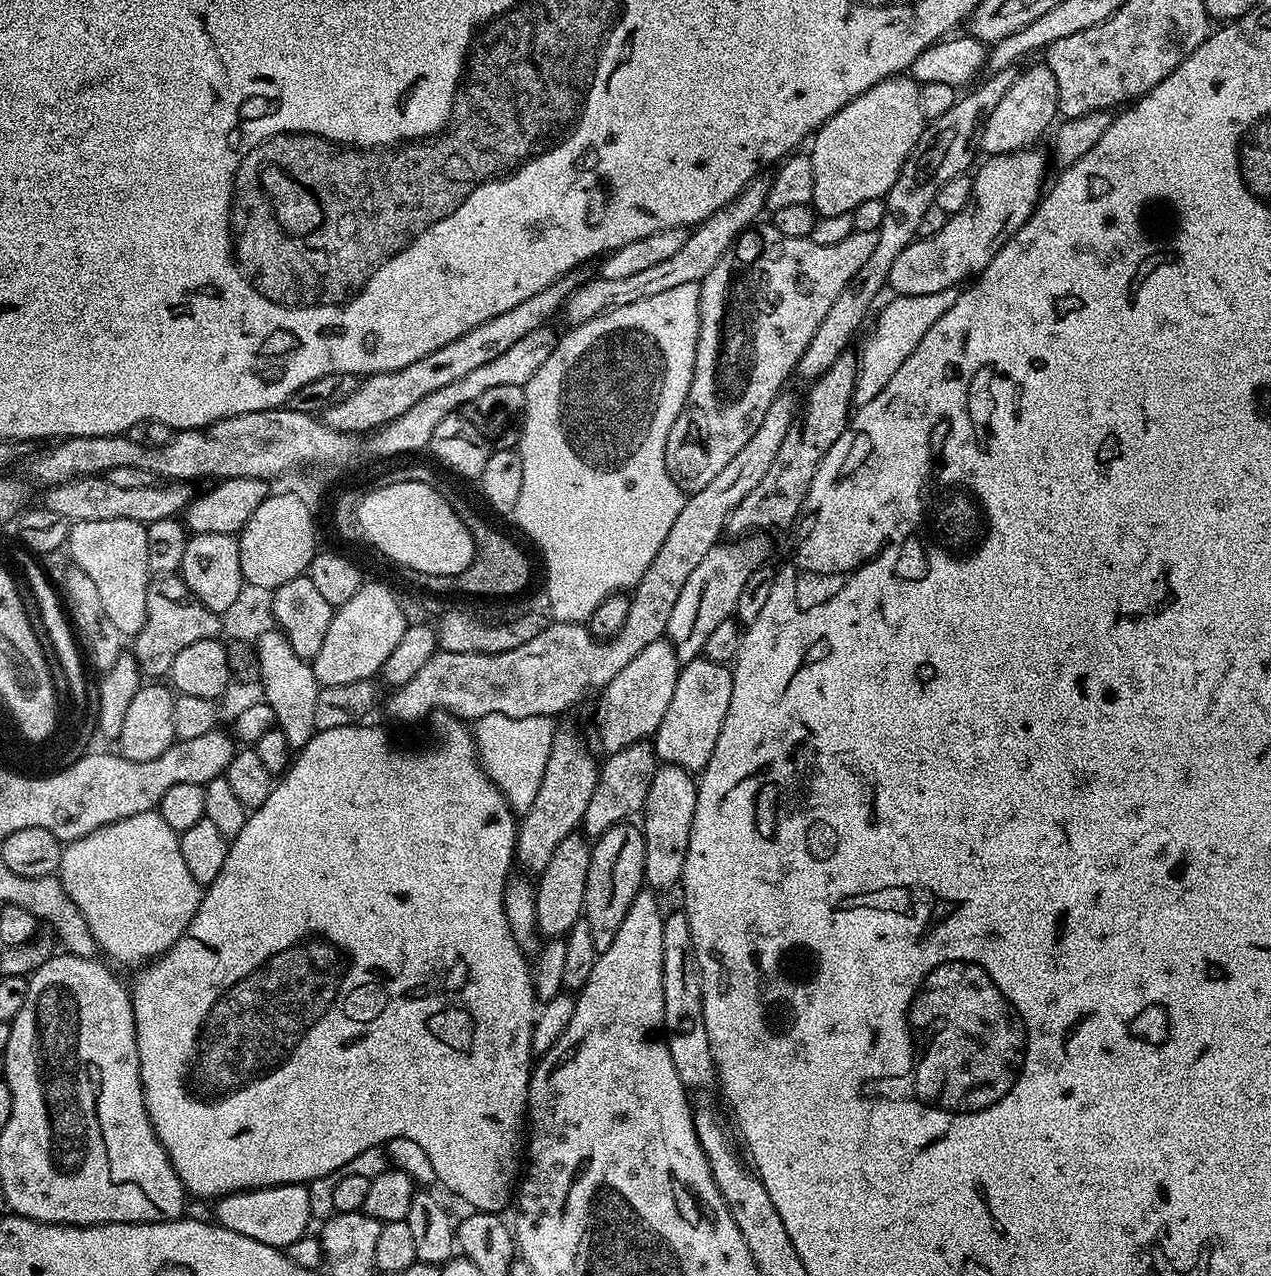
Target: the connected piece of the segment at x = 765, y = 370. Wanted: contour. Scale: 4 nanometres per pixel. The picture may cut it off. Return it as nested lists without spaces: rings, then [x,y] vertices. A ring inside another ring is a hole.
[[[764,222],[755,230],[741,232],[736,237],[735,244],[726,250],[726,254],[722,254],[718,266],[714,266],[714,270],[710,270],[708,277],[700,284],[700,329],[694,358],[694,374],[690,382],[690,394],[688,401],[684,404],[684,409],[678,414],[674,426],[670,426],[670,434],[666,438],[668,473],[672,475],[676,485],[685,494],[700,492],[706,486],[710,486],[710,482],[714,482],[714,477],[726,467],[726,462],[730,462],[730,458],[734,458],[734,454],[738,454],[738,450],[742,450],[742,446],[746,446],[746,442],[750,442],[750,434],[754,434],[754,430],[758,430],[758,422],[762,422],[766,410],[770,410],[770,402],[774,402],[774,398],[781,395],[783,388],[780,387],[787,382],[788,375],[790,377],[793,375],[796,363],[802,358],[806,346],[810,346],[810,338],[814,338],[814,330],[818,330],[822,318],[826,318],[826,313],[830,311],[834,298],[838,298],[838,294],[842,294],[842,286],[846,286],[846,282],[850,282],[850,278],[854,278],[854,274],[858,274],[858,269],[870,259],[870,254],[874,254],[874,246],[878,246],[876,232],[854,230],[846,238],[842,238],[842,242],[834,242],[834,246],[818,246],[818,242],[814,242],[810,238],[786,238],[786,234],[778,234],[778,230],[771,222]]]

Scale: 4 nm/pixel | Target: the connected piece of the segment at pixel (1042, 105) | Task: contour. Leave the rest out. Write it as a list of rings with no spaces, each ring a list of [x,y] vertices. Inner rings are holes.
[[[1047,63],[1030,65],[1025,72],[1021,71],[1017,75],[1014,86],[1006,90],[1002,102],[998,102],[998,107],[994,109],[994,114],[986,118],[978,137],[979,151],[984,151],[988,156],[1001,156],[1021,152],[1023,148],[1035,145],[1035,140],[1053,127],[1059,110],[1058,82],[1054,82],[1054,74],[1048,69]]]

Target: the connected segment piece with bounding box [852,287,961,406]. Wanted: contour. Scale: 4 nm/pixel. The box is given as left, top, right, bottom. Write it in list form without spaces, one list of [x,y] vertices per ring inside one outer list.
[[[959,287],[938,290],[938,294],[922,294],[921,296],[898,296],[893,295],[892,301],[881,310],[877,311],[876,325],[872,328],[872,333],[864,340],[864,345],[858,351],[858,363],[856,365],[856,385],[852,395],[853,405],[859,406],[870,402],[898,374],[898,366],[914,354],[918,342],[926,338],[926,330],[954,306],[954,302],[960,296]]]

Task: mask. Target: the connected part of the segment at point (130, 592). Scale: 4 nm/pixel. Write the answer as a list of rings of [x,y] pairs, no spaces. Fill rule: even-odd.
[[[126,518],[75,522],[68,529],[66,552],[72,555],[71,563],[86,570],[86,575],[94,581],[106,615],[118,626],[121,637],[135,637],[146,622],[146,590],[150,579],[145,525]]]

